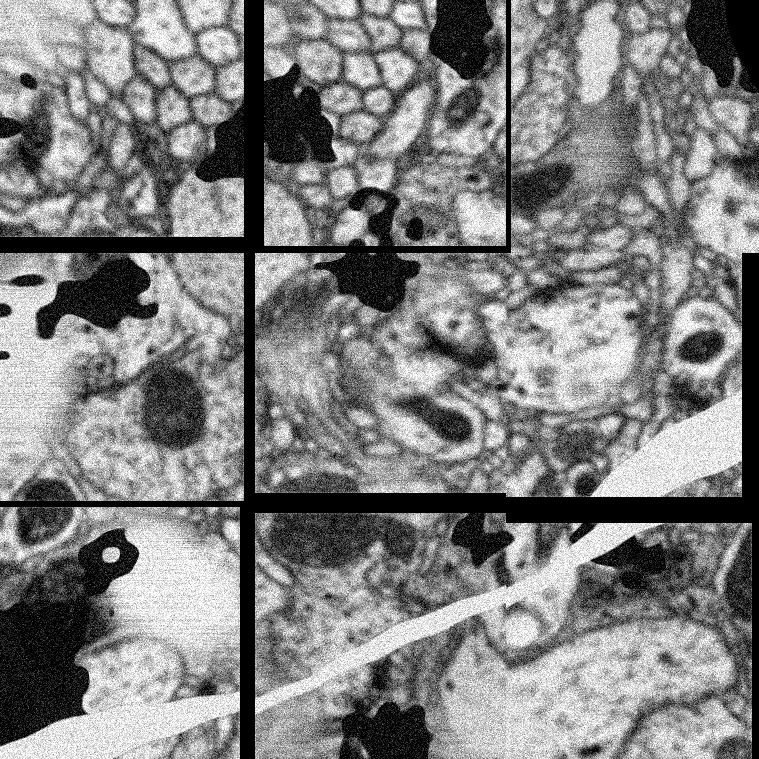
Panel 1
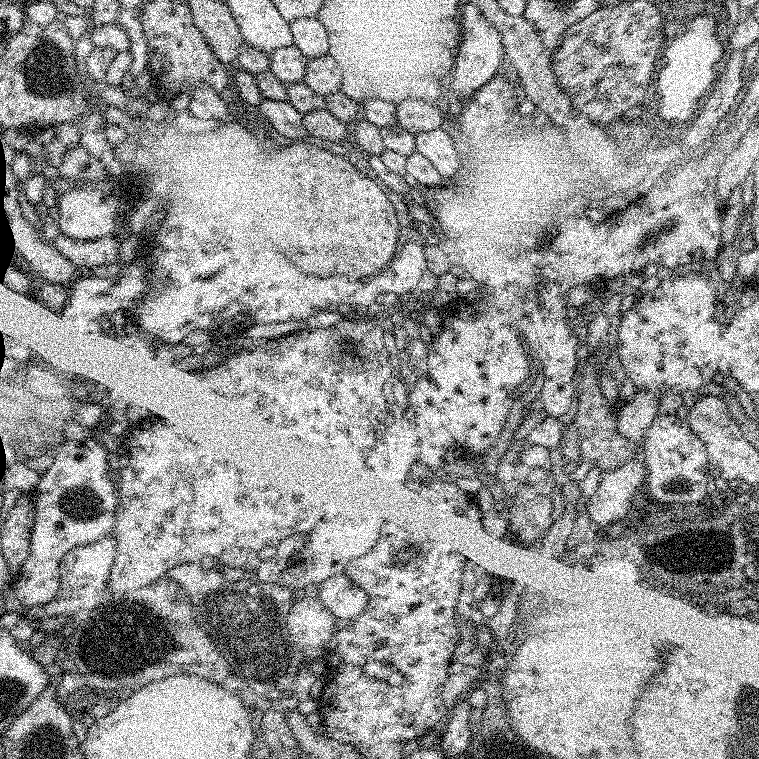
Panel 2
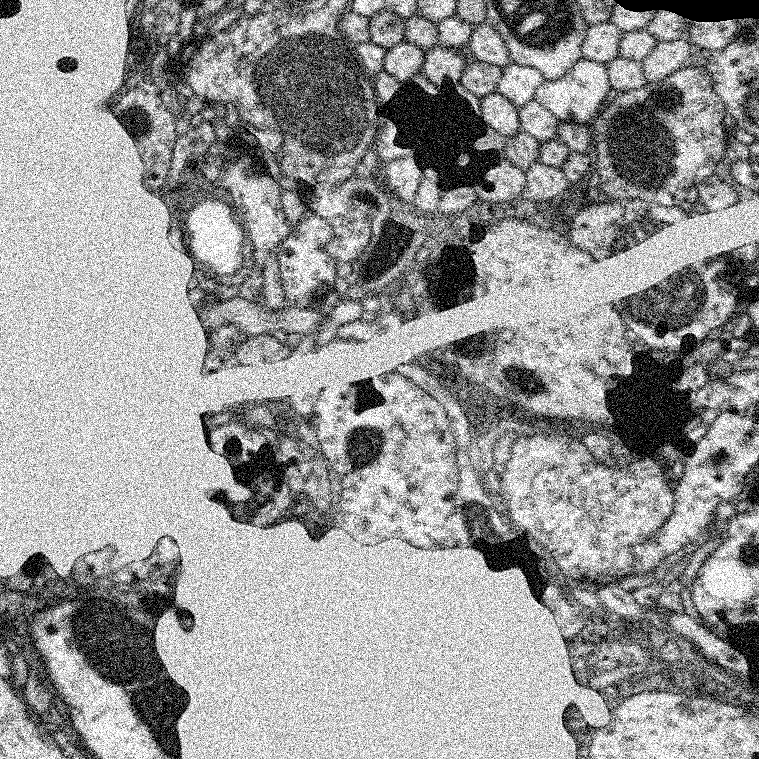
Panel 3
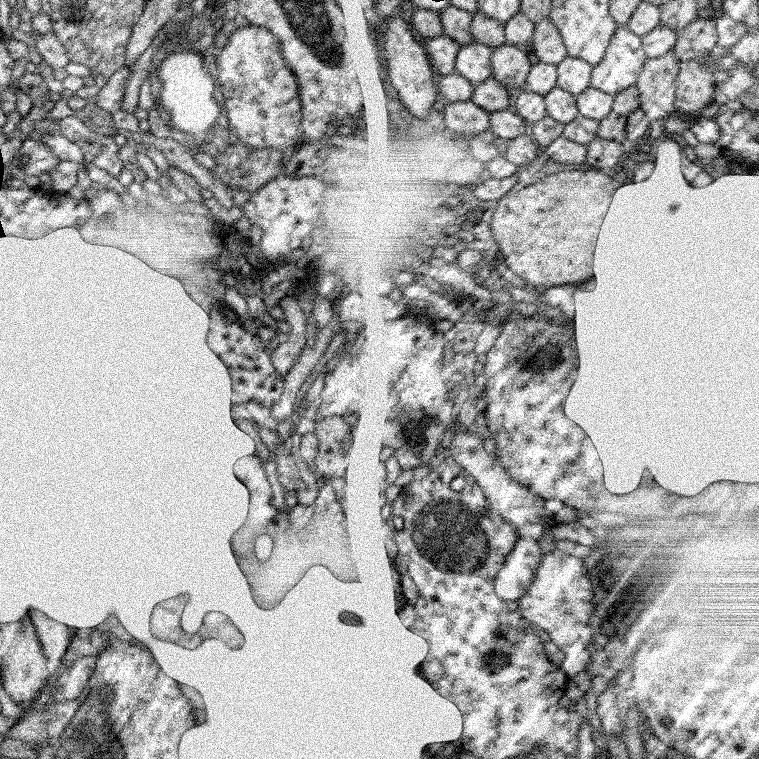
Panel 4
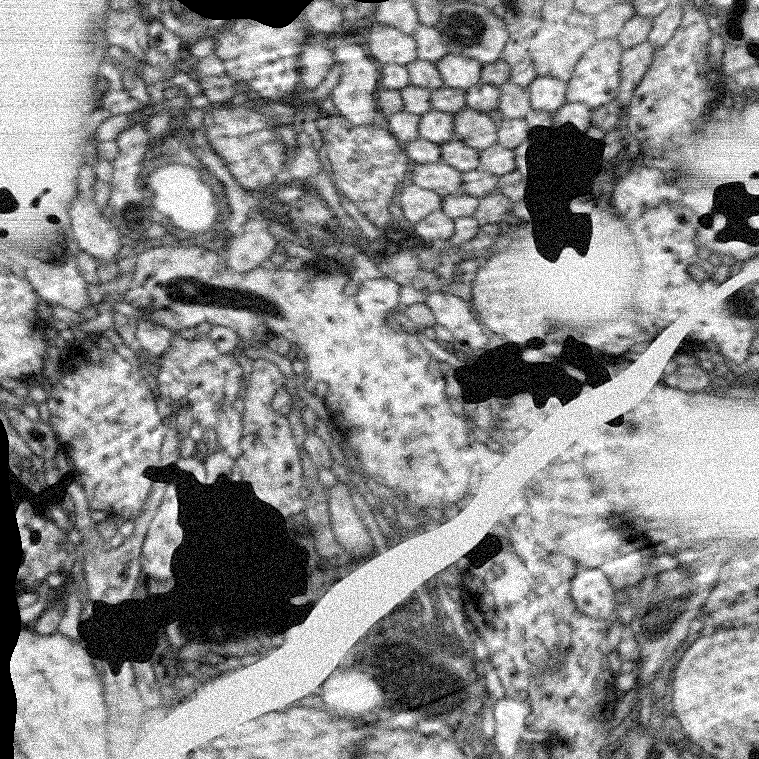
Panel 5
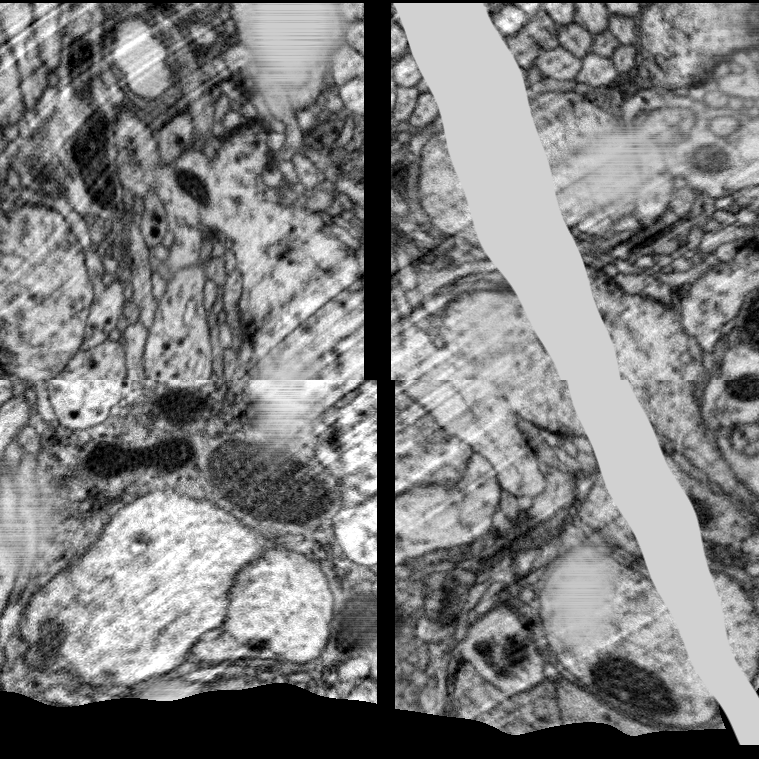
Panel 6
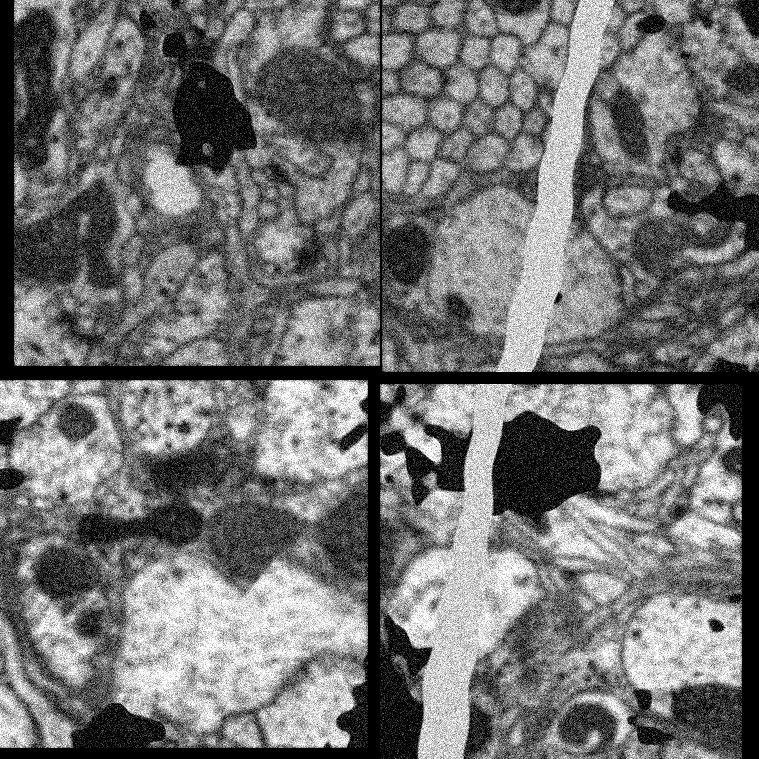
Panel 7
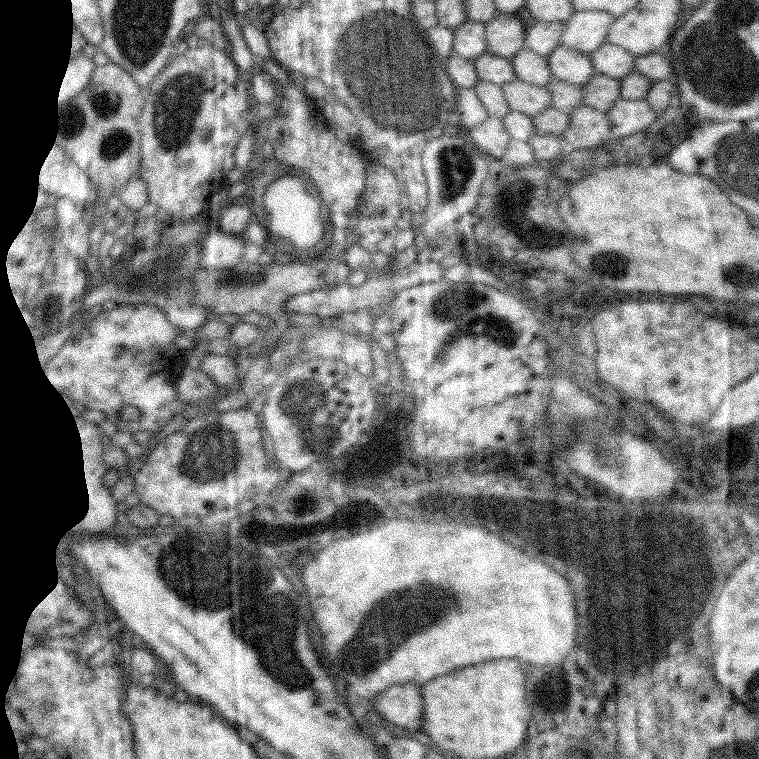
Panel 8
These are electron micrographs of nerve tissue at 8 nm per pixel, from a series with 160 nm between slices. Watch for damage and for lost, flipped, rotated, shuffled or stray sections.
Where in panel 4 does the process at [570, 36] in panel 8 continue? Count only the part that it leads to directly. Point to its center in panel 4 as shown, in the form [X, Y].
[573, 75]

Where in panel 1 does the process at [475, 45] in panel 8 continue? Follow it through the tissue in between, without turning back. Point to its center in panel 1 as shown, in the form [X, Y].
[361, 70]

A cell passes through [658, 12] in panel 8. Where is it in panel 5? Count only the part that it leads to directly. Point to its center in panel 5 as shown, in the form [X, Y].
[596, 80]

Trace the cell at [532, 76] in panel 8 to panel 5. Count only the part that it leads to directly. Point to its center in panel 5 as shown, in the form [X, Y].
[500, 160]

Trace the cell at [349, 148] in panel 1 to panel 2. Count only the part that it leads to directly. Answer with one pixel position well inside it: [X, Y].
[399, 140]

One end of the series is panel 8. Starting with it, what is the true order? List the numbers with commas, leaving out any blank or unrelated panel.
8, 3, 7, 6, 5, 2, 4, 1

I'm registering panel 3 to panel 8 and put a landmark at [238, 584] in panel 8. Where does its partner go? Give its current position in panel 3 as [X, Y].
[142, 656]

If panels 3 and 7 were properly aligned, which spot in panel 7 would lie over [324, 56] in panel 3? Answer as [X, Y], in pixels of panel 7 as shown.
[314, 60]

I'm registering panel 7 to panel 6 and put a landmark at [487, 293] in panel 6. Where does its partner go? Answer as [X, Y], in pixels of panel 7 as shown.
[481, 366]

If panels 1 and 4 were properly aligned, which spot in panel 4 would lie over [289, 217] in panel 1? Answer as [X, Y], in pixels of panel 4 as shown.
[512, 207]

